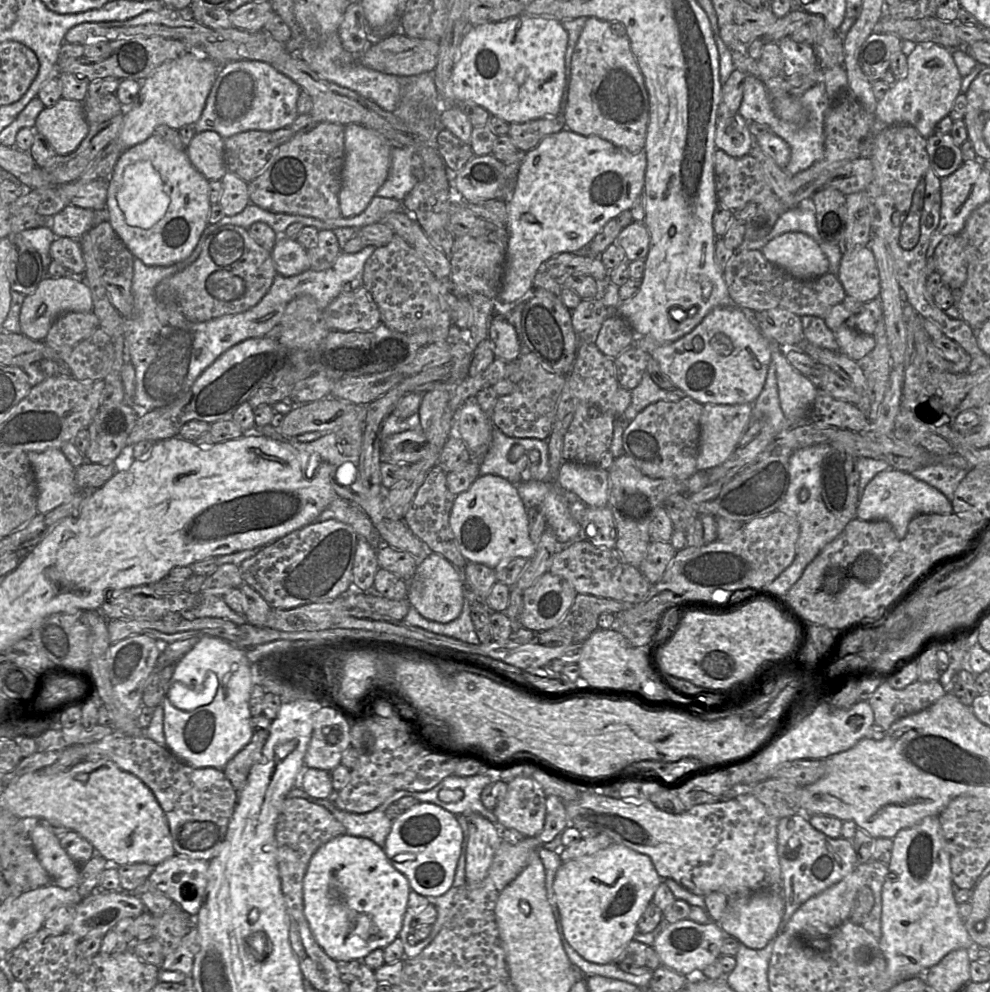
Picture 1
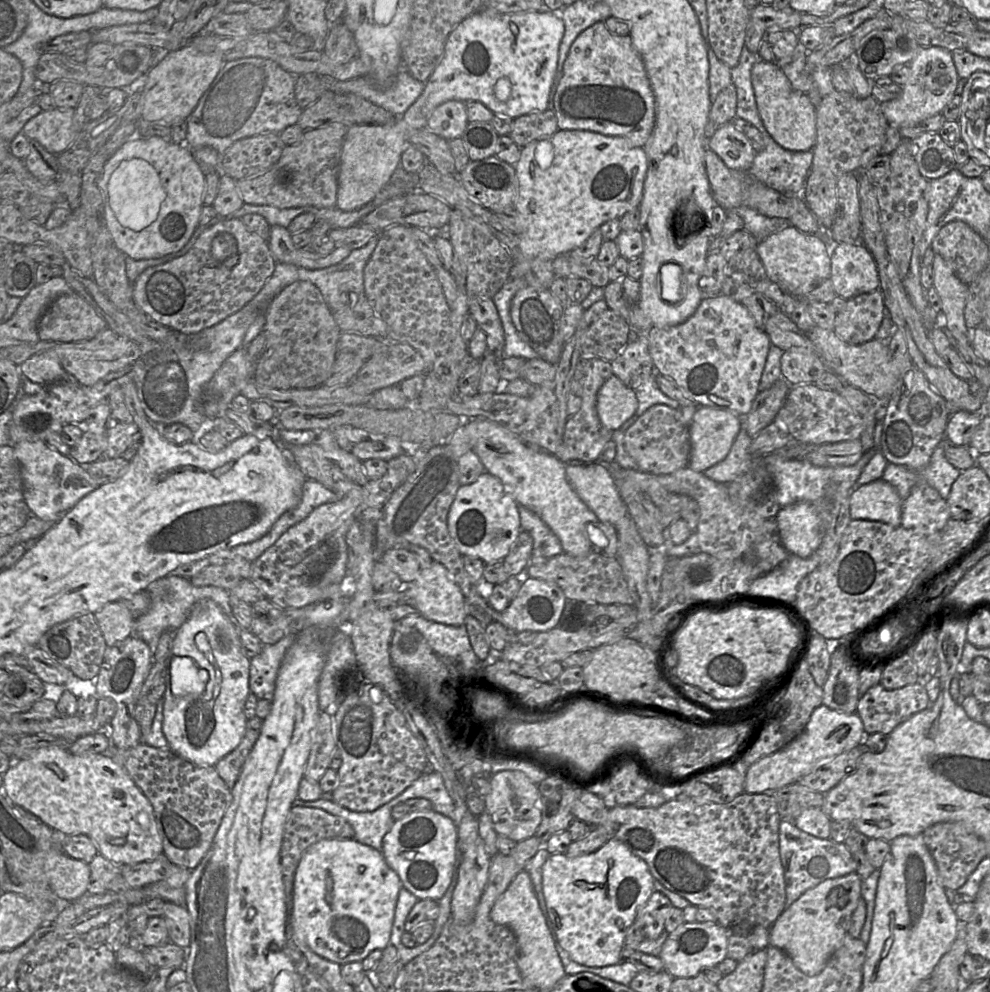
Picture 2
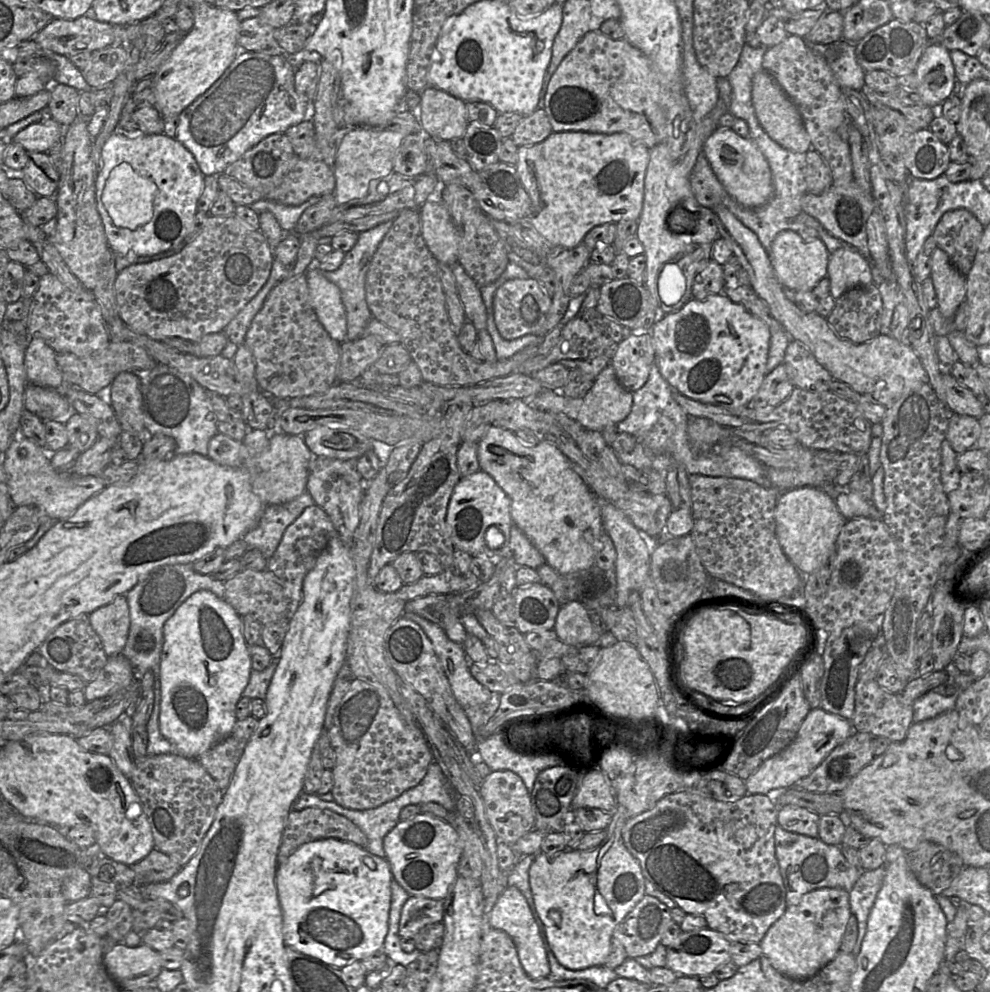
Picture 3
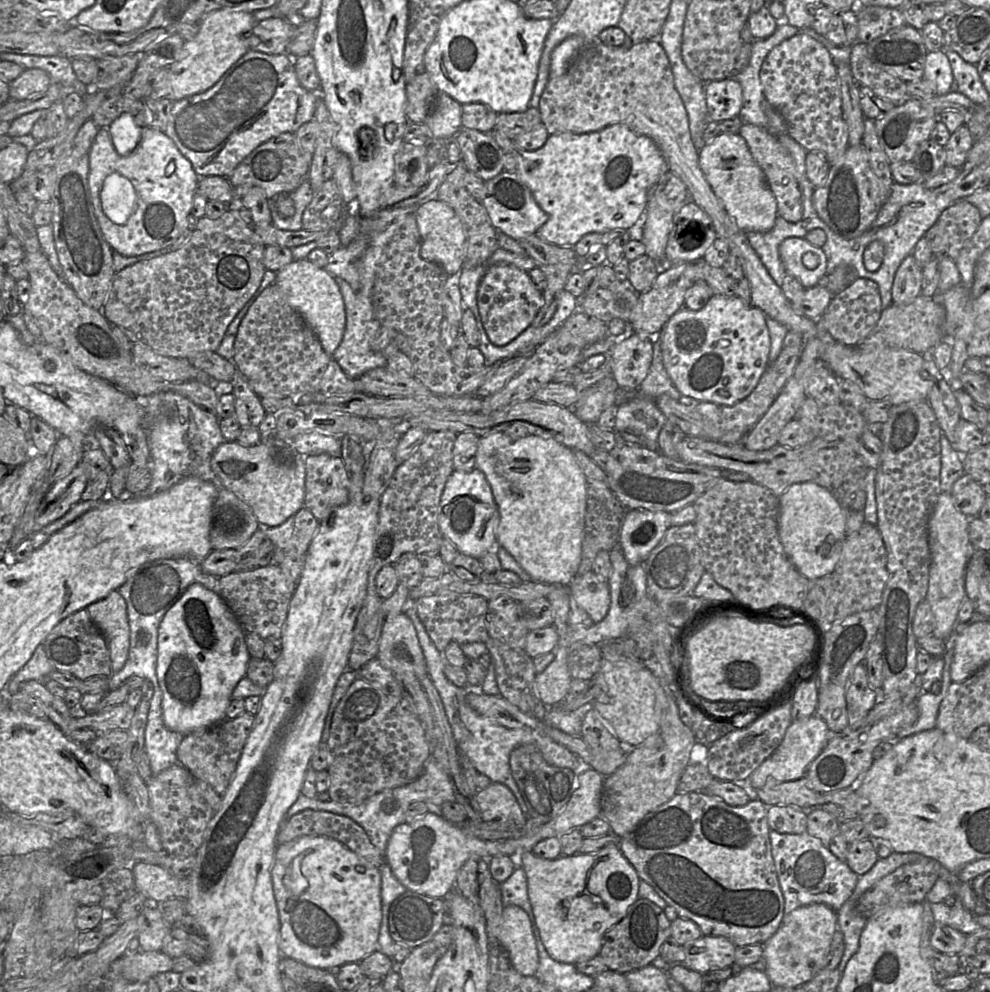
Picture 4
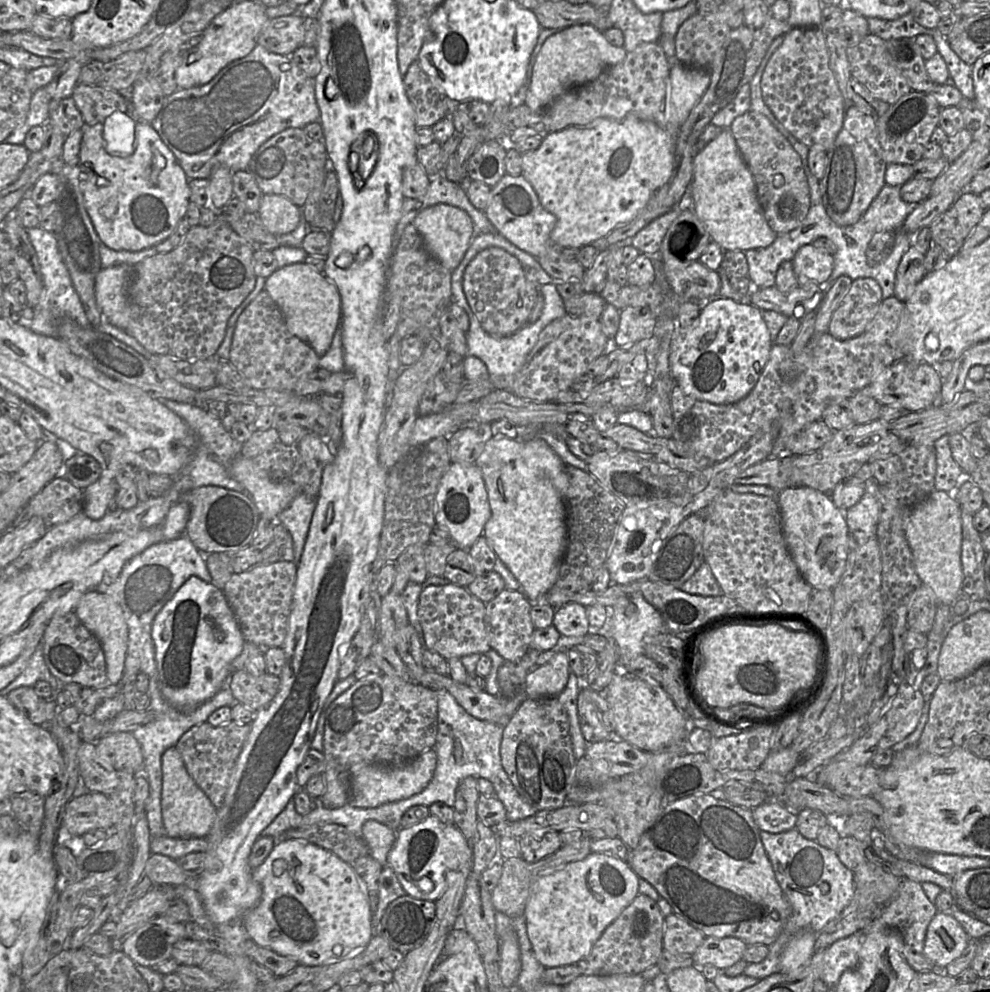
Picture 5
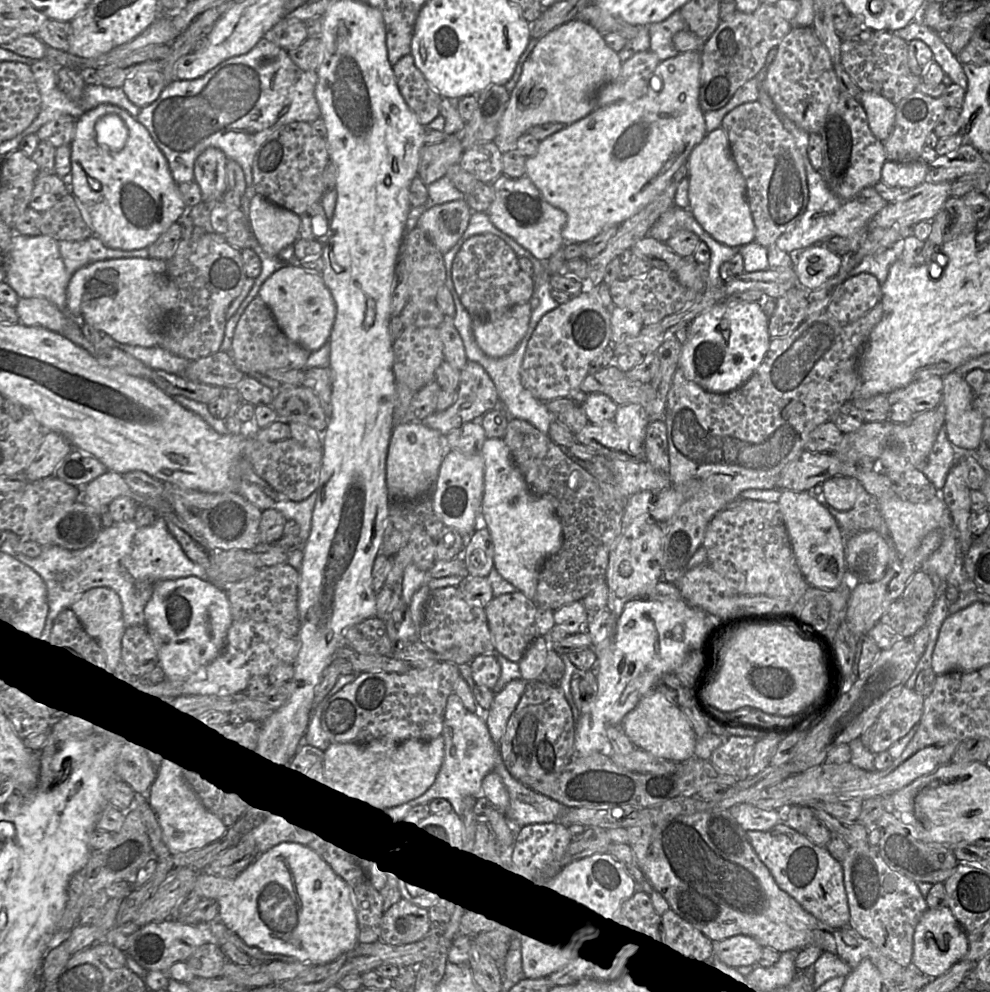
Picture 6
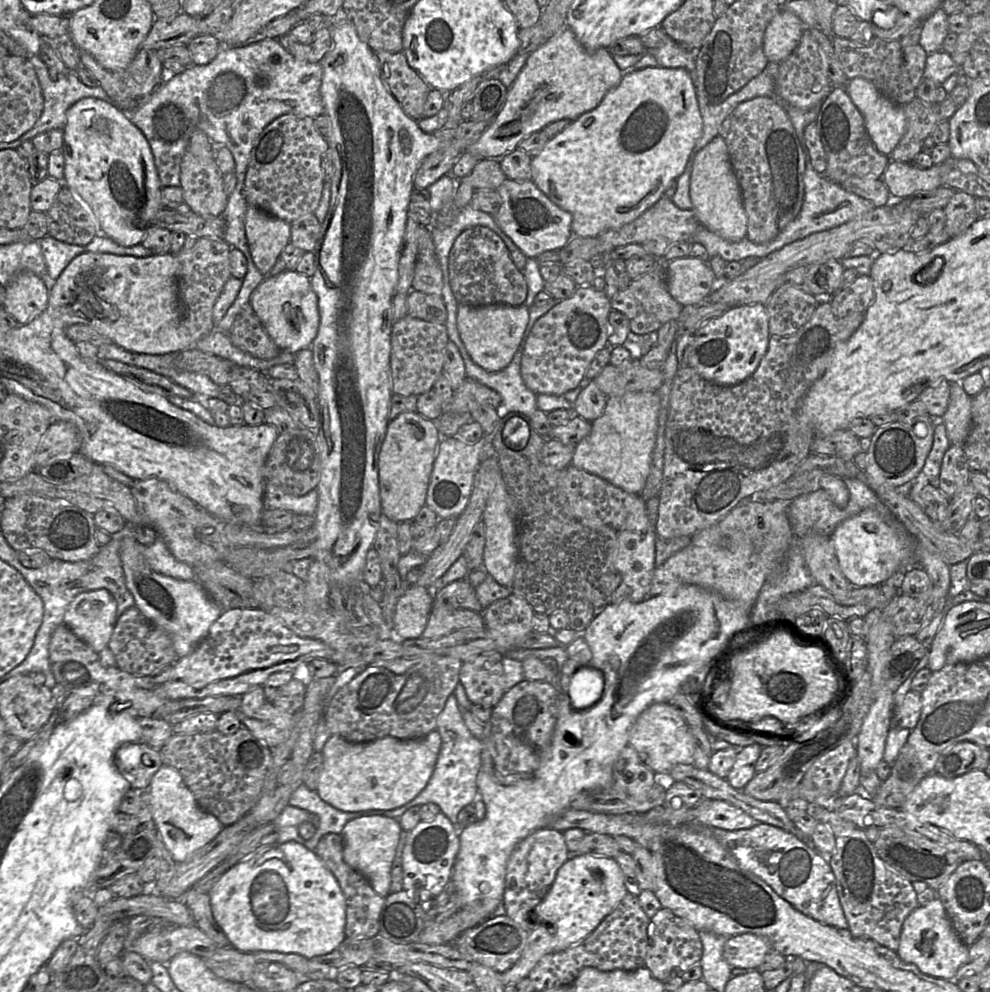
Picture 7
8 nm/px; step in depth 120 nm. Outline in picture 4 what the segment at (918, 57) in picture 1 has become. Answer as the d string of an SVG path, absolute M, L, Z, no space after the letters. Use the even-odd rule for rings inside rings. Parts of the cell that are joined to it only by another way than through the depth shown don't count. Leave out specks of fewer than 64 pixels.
M943 50L928 52L924 64L923 78L927 81L937 96L950 91L954 80L950 62Z

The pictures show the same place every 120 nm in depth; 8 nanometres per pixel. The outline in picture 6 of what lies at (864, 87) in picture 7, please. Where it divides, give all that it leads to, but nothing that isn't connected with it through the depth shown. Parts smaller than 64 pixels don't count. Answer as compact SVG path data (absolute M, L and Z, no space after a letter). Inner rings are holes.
M867 91L861 92L859 102L866 112L871 132L884 142L893 130L896 106L885 97Z

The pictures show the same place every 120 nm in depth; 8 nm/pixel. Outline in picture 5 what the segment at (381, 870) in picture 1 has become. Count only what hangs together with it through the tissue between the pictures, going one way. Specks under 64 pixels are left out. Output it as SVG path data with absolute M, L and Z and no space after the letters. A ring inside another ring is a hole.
M278 839L268 857L253 870L253 878L262 887L262 896L258 905L244 916L244 926L250 939L256 944L271 949L281 955L294 959L300 965L319 966L340 961L364 948L373 936L372 910L365 887L360 884L354 869L329 850L306 840Z

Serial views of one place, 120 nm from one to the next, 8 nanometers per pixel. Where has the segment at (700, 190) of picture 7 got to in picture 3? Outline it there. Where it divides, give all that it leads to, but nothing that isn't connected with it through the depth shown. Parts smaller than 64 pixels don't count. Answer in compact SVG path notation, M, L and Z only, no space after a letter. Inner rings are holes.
M718 127L706 140L703 152L718 180L739 204L755 208L770 201L774 192L771 170L750 138L743 138L732 129Z

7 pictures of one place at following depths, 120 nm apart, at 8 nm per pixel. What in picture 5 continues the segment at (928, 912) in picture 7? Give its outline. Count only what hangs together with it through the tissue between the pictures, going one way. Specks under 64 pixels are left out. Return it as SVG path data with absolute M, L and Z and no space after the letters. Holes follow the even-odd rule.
M938 912L928 925L924 953L935 968L943 970L968 946L970 937L950 912Z

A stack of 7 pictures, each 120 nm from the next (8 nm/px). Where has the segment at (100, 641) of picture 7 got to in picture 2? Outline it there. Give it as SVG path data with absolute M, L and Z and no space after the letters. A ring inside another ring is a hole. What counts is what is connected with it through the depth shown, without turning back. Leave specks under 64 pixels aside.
M122 601L106 604L94 616L108 647L117 645L133 634L134 616Z

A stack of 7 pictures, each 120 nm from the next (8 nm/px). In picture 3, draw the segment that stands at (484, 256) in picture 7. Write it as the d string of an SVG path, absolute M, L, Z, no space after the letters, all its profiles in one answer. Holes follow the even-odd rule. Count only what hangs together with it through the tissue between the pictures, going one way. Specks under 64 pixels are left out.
M512 279L504 282L493 297L493 315L496 328L505 340L514 340L525 335L542 335L542 328L551 307L552 298L537 279Z

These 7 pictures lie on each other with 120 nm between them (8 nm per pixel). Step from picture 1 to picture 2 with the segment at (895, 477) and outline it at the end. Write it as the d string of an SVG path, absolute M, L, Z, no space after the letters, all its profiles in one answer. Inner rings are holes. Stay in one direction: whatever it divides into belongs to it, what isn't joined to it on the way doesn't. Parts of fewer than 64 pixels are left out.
M878 479L855 486L850 493L852 520L880 521L893 527L901 526L903 499L895 487Z

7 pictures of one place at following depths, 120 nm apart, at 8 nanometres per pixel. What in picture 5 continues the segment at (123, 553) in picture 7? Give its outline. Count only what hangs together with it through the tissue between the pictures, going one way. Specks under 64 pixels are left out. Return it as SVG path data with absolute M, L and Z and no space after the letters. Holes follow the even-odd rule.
M191 576L177 590L174 596L163 606L159 613L155 616L151 627L151 638L154 645L155 660L158 669L160 687L163 696L174 706L184 710L192 710L203 702L212 698L227 683L229 685L229 676L231 676L231 663L241 653L245 640L239 628L237 620L231 610L223 591L212 583L206 583L196 576Z

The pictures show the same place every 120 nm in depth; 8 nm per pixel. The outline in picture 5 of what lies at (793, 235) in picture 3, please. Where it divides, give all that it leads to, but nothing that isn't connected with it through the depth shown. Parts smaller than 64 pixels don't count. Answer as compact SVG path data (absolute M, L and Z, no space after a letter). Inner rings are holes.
M806 244L791 260L799 285L827 285L834 267L834 257L828 252Z

